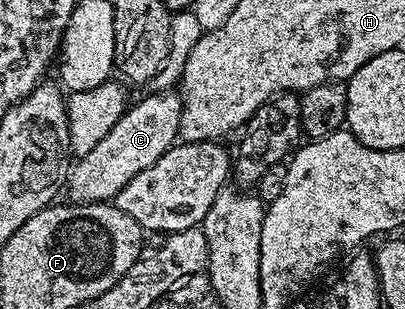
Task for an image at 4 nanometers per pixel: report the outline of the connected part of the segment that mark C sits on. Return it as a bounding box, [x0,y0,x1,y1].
[67,89,181,203]

